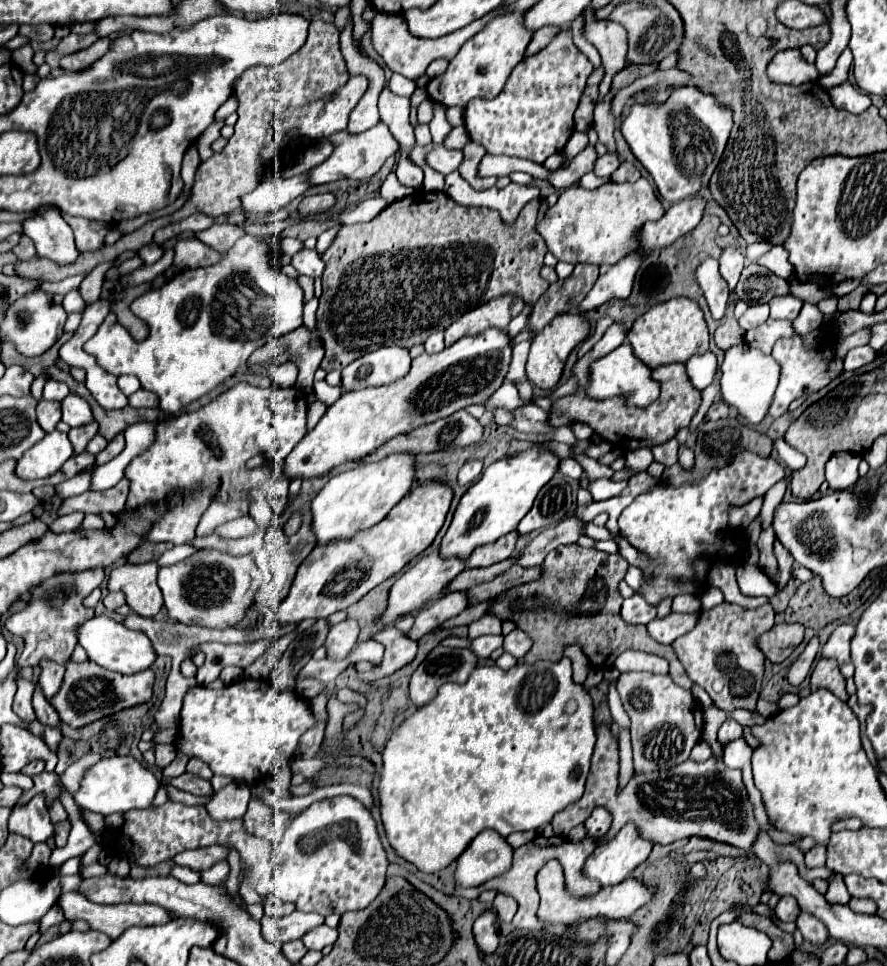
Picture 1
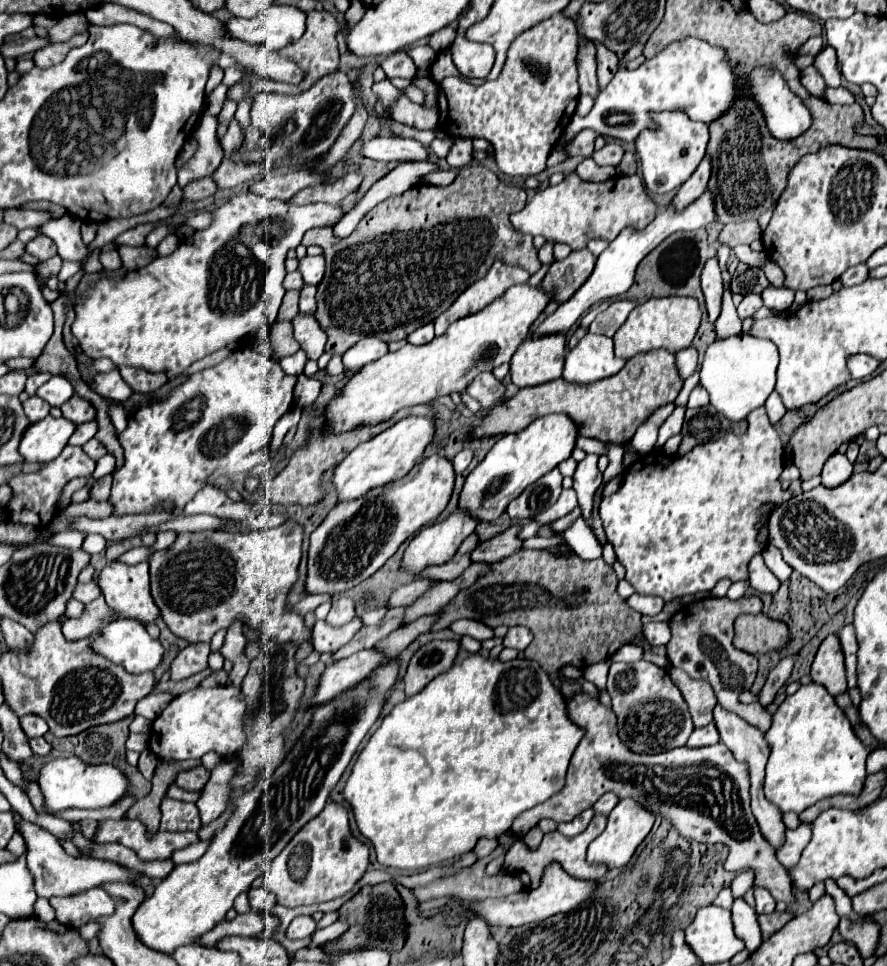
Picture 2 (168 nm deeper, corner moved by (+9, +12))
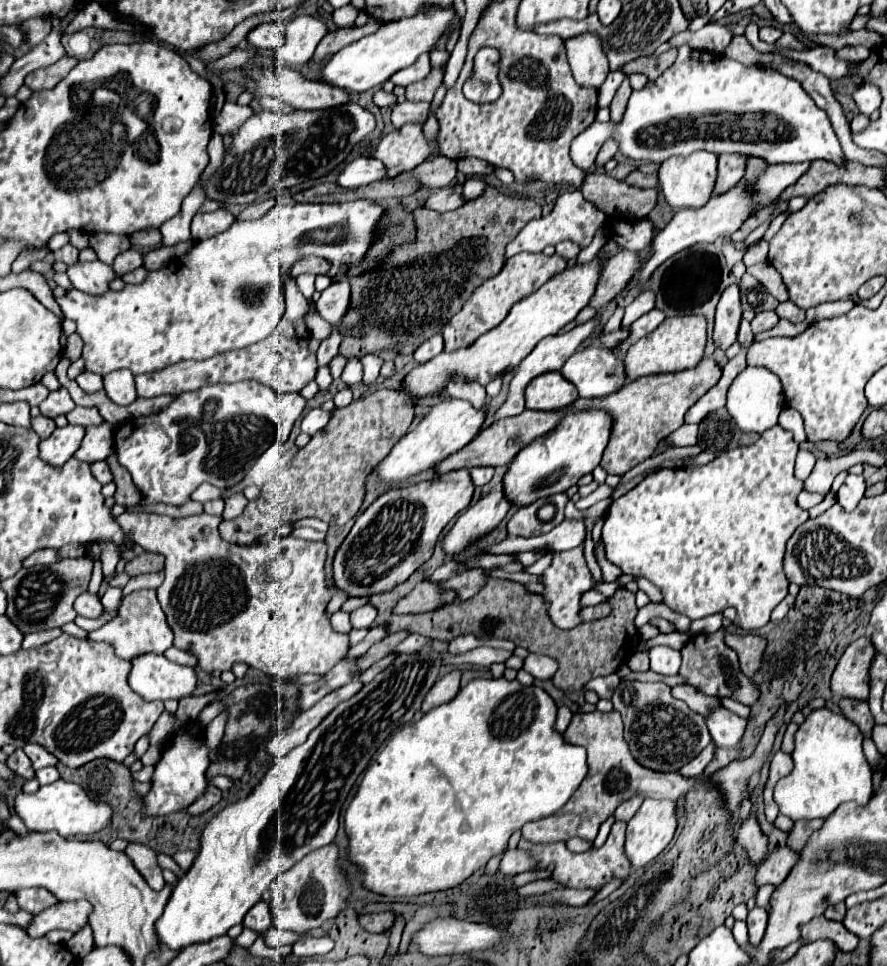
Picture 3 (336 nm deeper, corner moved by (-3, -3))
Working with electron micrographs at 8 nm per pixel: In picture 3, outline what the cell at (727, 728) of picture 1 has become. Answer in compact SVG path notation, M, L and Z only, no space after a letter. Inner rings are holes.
M710 743L696 759L692 759L690 763L686 763L678 773L684 775L684 777L698 777L704 771L704 767L710 763L712 757L714 757L714 745Z

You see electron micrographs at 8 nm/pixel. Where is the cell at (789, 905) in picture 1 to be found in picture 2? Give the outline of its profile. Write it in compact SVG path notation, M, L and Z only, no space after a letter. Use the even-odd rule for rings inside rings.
M754 888L754 898L756 898L756 912L758 914L774 912L776 900L772 898L772 894L766 888Z

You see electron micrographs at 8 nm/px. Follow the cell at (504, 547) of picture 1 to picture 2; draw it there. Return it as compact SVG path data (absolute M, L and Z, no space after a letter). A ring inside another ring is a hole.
M474 532L474 534L470 534L464 542L462 542L462 546L458 548L458 552L456 552L456 556L452 558L452 560L448 560L446 564L442 564L442 566L436 566L436 568L428 568L426 572L422 572L422 578L436 578L436 580L454 580L454 578L458 578L470 564L472 564L472 560L470 560L470 554L474 552L474 548L480 544L480 538L478 538L478 534Z

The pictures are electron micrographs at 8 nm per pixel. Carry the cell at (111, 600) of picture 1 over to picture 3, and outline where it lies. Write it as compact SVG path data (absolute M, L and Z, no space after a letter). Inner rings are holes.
M82 593L76 603L74 603L74 609L78 611L78 615L82 617L88 617L88 619L96 619L100 613L102 613L102 603L100 603L100 597L98 595L92 595L92 593Z

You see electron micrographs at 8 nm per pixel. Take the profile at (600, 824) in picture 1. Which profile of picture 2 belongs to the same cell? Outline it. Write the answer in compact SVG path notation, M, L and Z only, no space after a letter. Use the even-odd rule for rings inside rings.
M608 792L608 794L604 794L594 806L592 806L592 810L596 812L596 814L602 814L602 816L608 816L610 814L610 810L614 808L618 804L618 796L616 794L612 794L612 792Z

